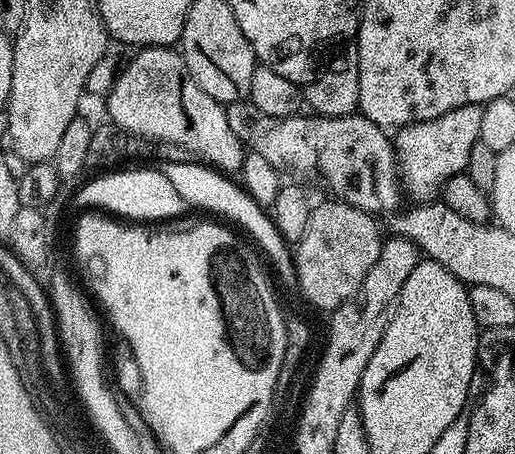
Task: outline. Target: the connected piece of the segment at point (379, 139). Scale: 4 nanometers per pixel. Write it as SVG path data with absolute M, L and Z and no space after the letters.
M251 101L230 102L225 106L227 124L231 124L231 132L240 140L241 145L251 154L263 156L267 164L274 166L276 170L293 174L317 174L334 190L340 201L351 204L360 210L377 216L380 210L393 212L403 199L403 187L397 169L397 153L393 151L393 143L390 135L382 127L376 126L371 120L367 120L360 112L335 116L334 118L322 118L320 116L294 116L292 118L280 118L279 116L267 116L267 112L259 112Z

